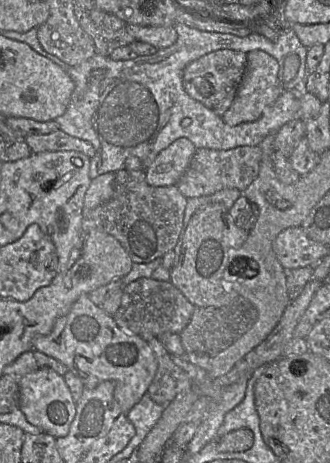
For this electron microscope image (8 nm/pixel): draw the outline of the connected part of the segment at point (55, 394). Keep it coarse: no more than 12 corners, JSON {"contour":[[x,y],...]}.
{"contour":[[53,370],[19,383],[19,409],[55,438],[68,435],[76,402]]}

